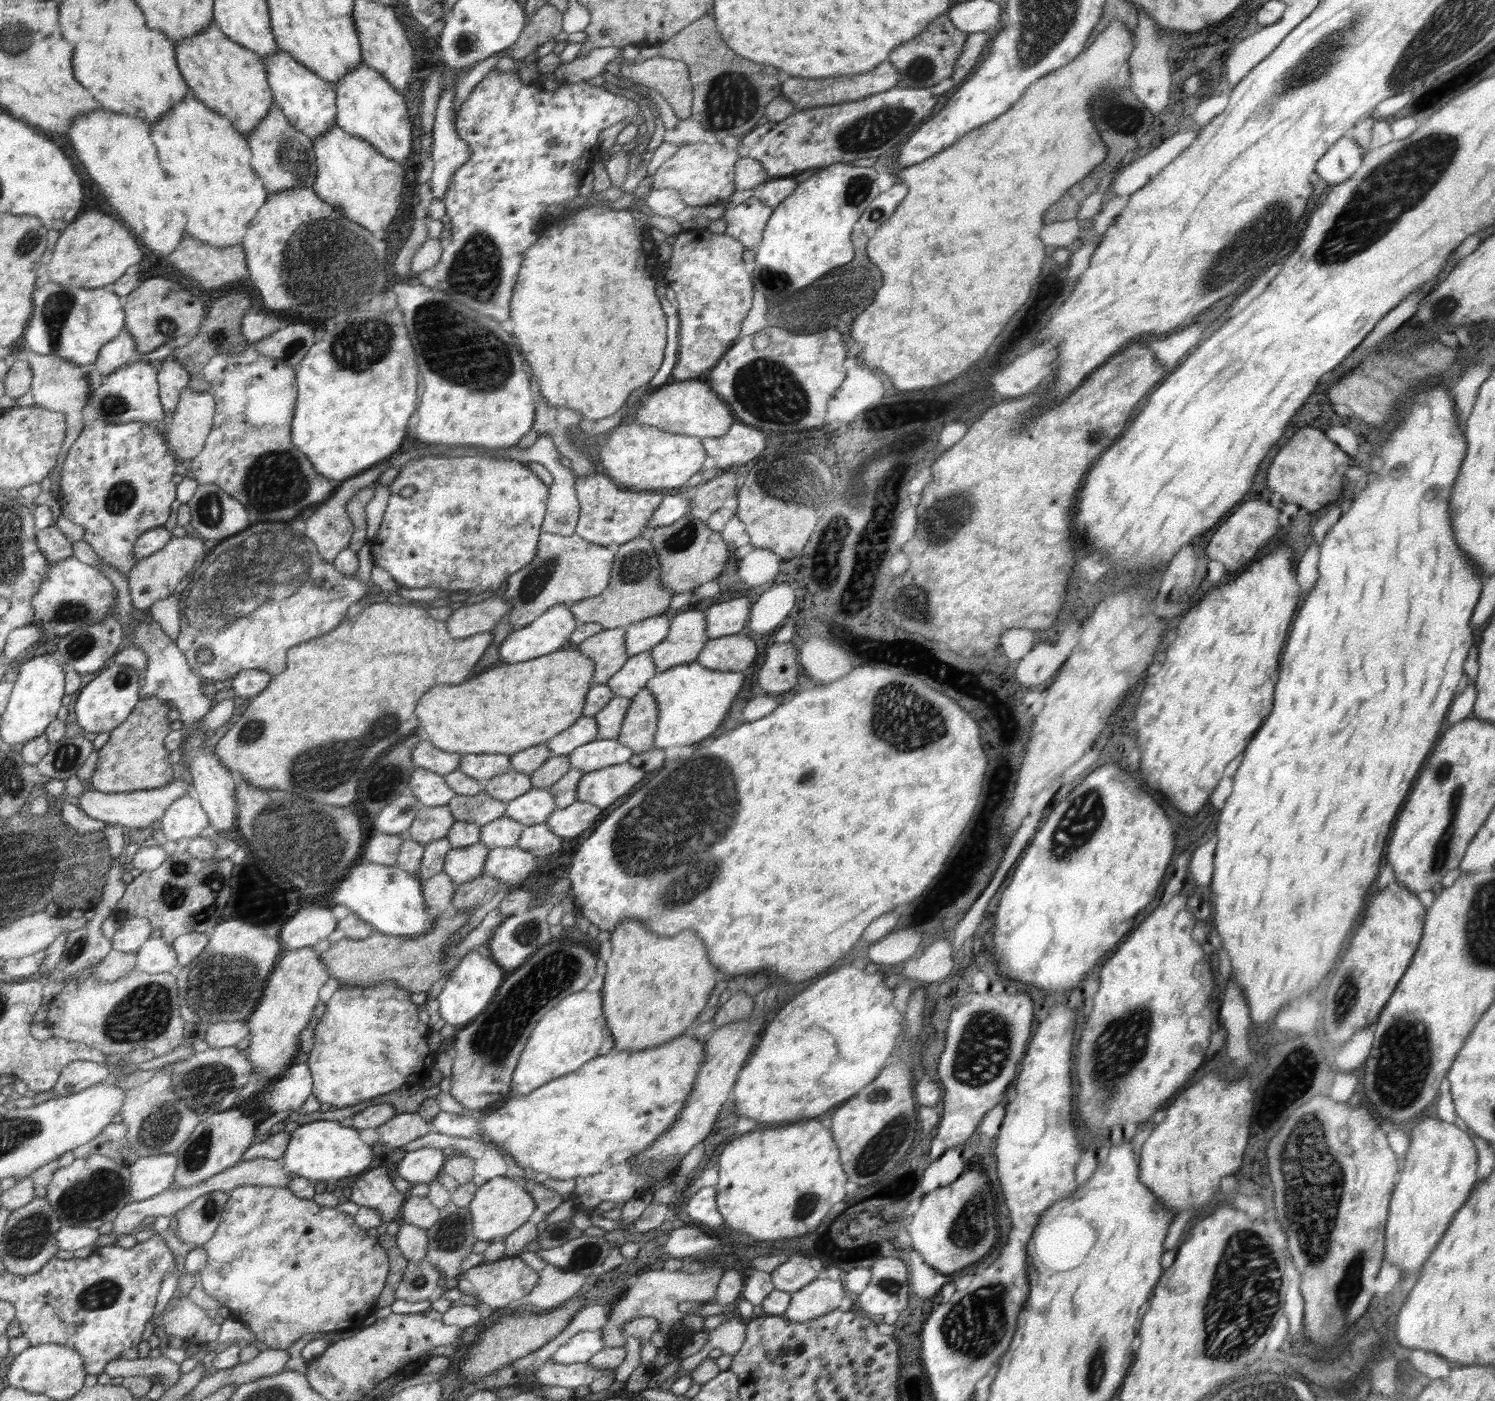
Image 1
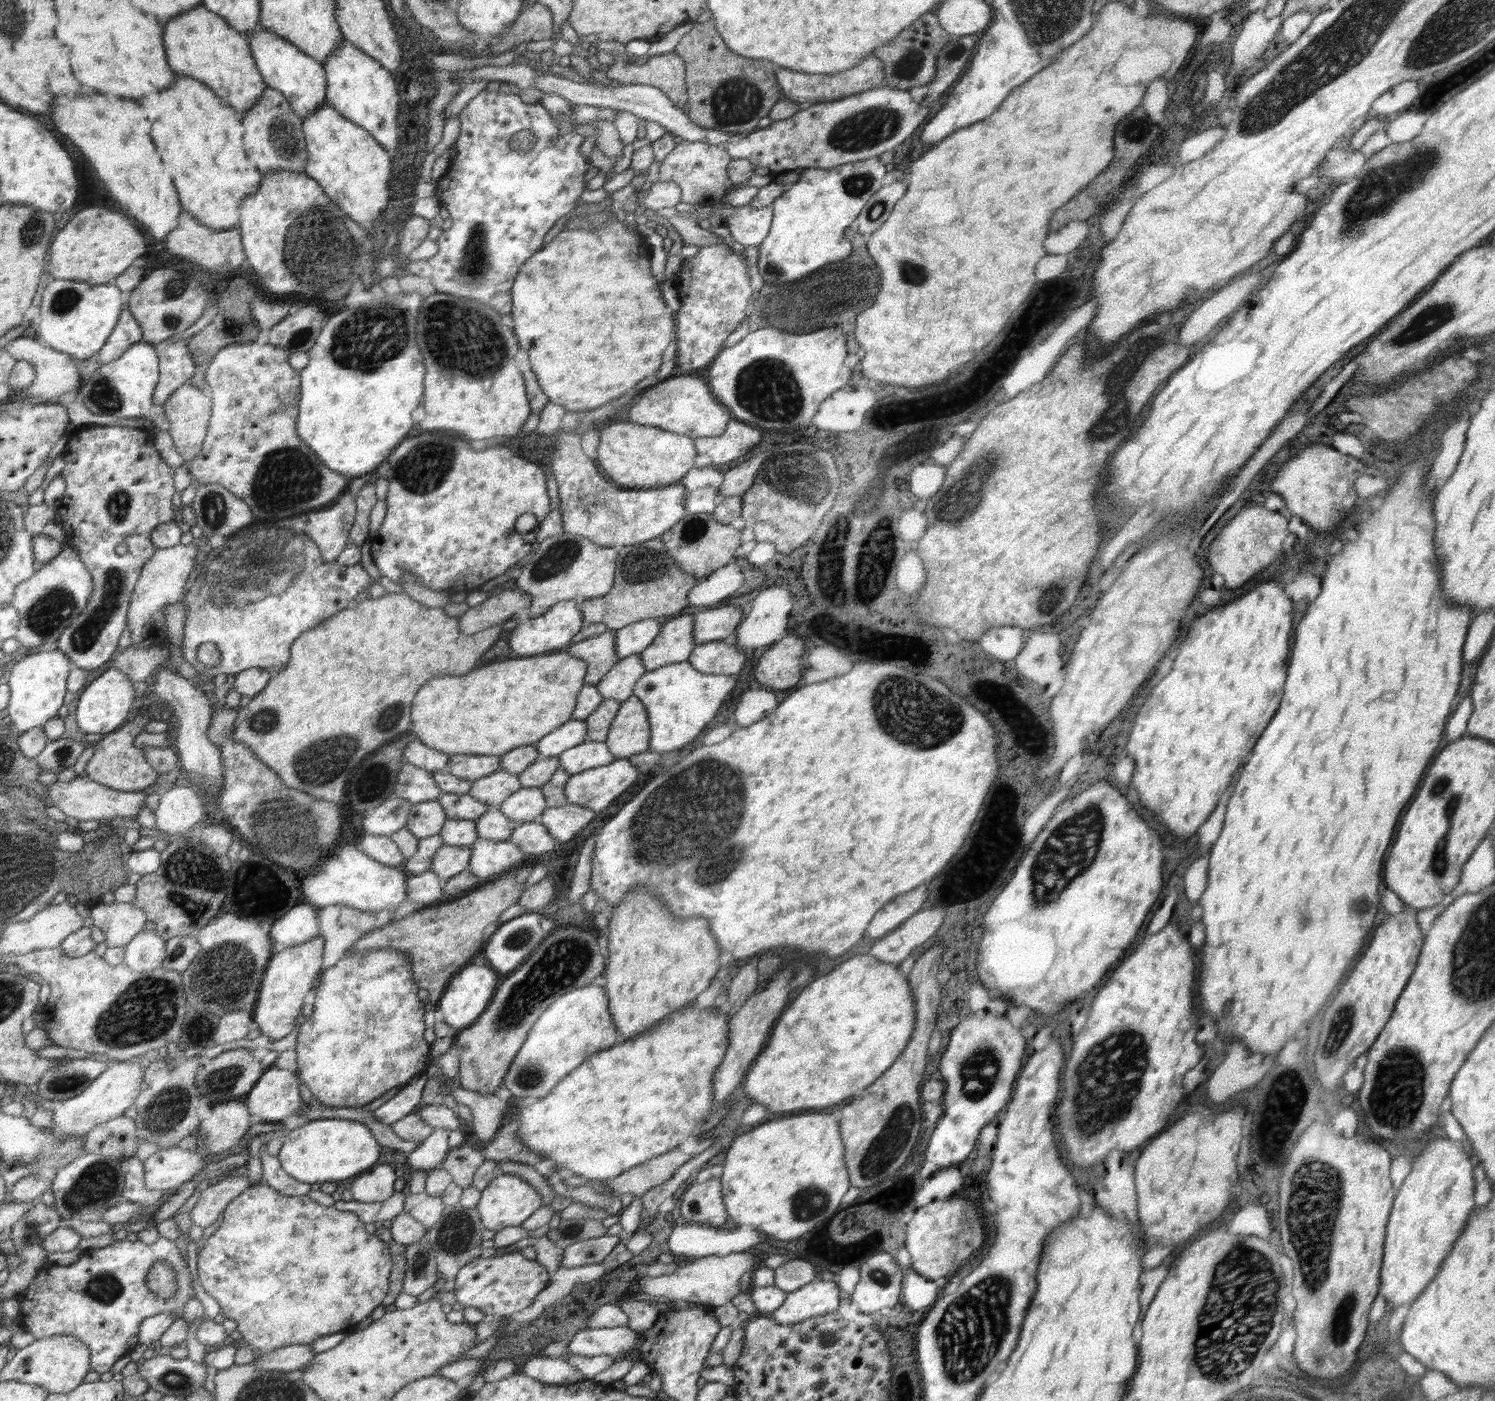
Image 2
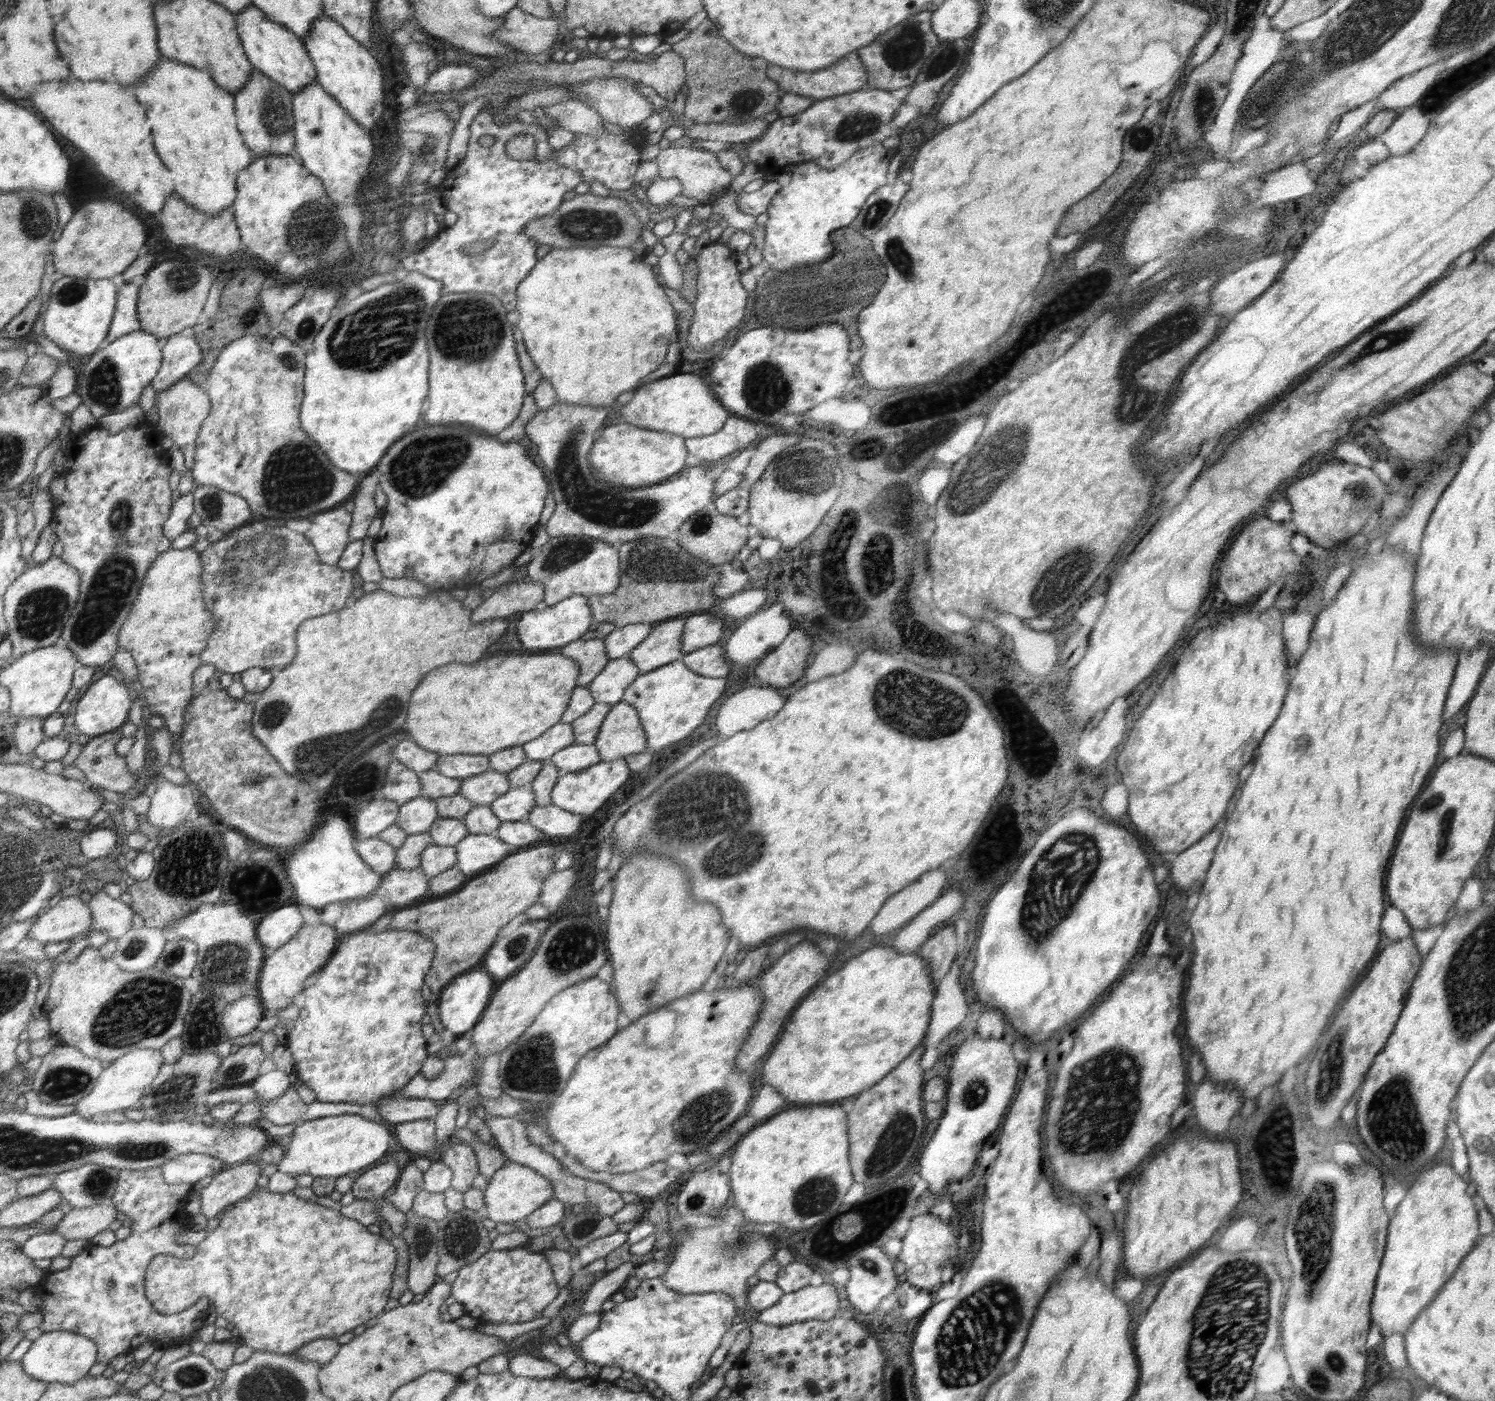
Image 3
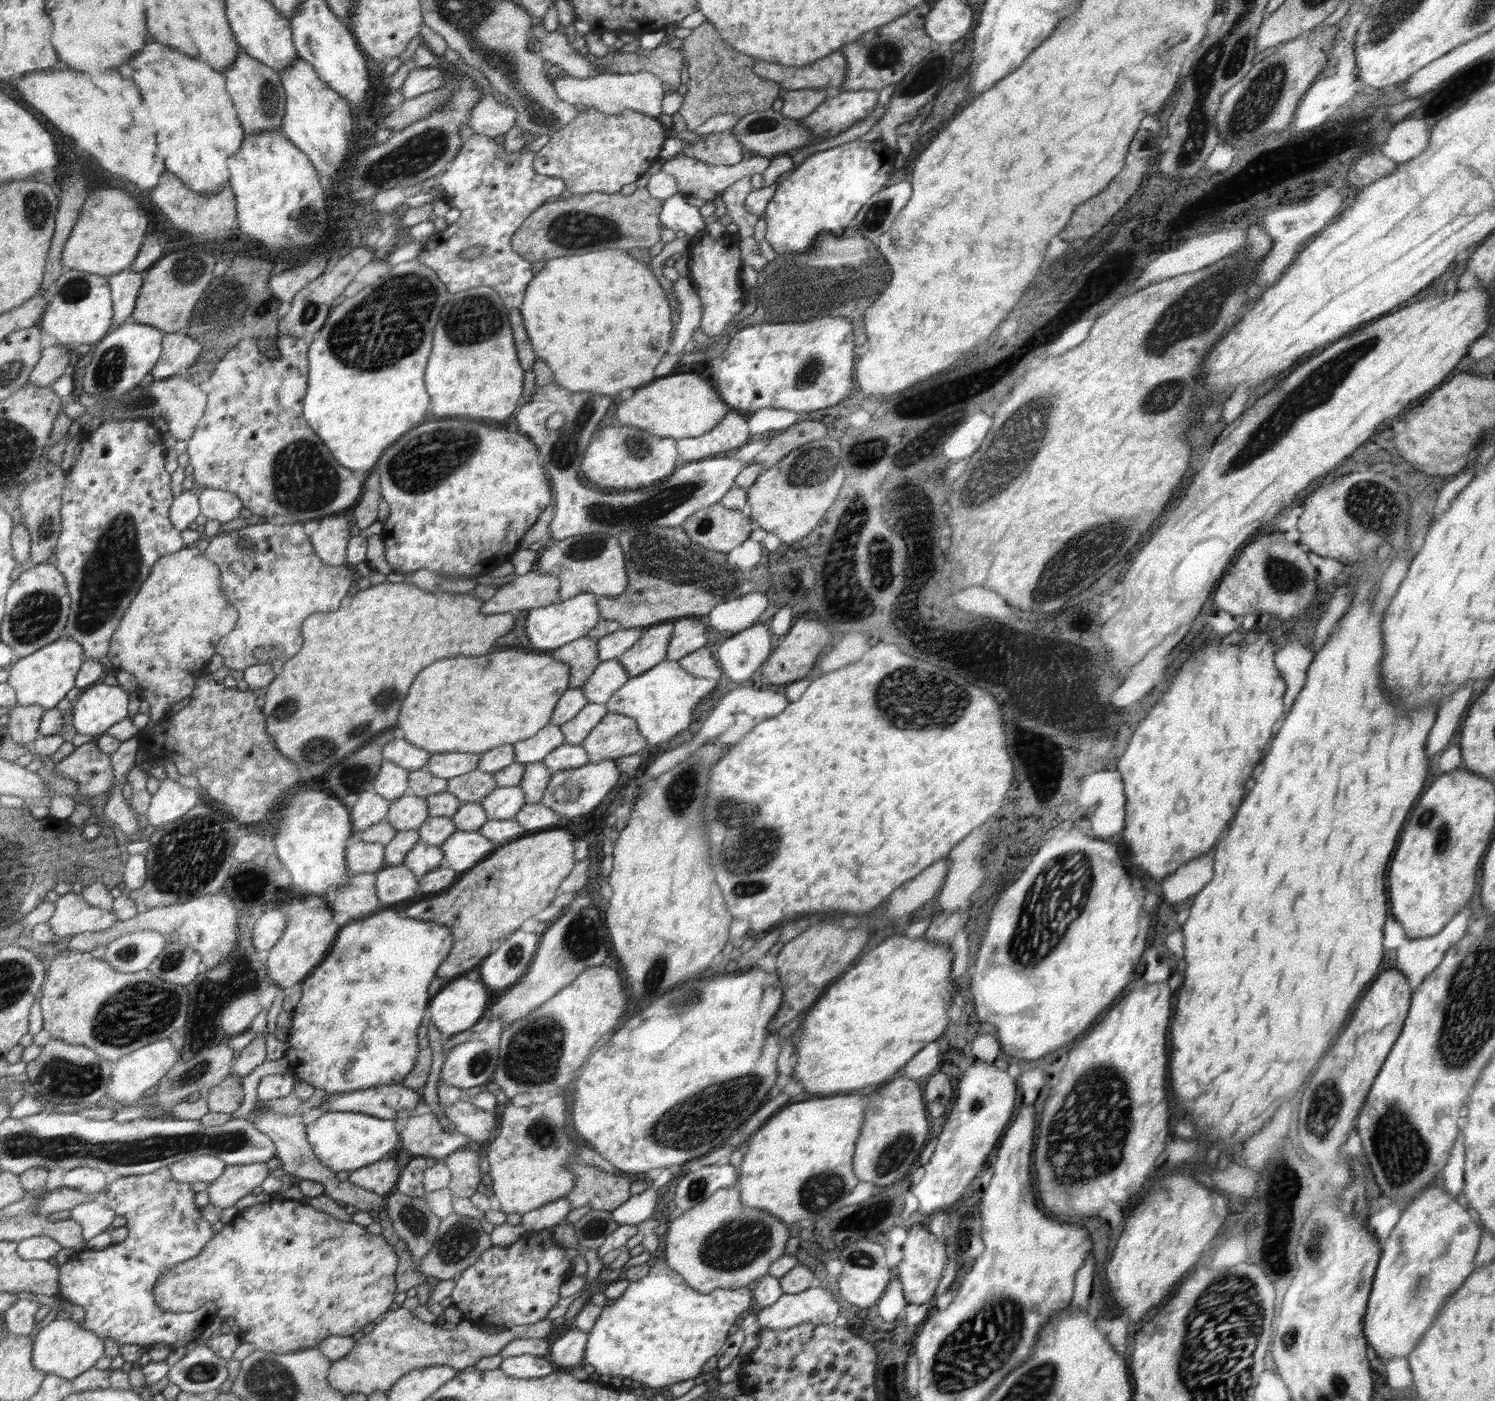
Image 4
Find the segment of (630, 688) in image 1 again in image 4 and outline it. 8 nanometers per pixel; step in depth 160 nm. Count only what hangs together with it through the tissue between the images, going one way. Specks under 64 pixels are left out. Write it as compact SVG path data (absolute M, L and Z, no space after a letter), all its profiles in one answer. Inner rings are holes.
M612 659L601 662L581 689L589 703L605 704L629 680L626 667L619 659Z

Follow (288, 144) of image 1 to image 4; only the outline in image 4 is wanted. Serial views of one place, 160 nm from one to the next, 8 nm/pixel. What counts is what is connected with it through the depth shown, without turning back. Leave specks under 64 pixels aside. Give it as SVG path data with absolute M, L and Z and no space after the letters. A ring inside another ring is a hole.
M241 51L233 64L228 66L223 74L227 78L228 94L231 94L236 110L240 110L239 121L244 122L244 135L261 133L262 131L280 131L282 129L287 95L279 72Z

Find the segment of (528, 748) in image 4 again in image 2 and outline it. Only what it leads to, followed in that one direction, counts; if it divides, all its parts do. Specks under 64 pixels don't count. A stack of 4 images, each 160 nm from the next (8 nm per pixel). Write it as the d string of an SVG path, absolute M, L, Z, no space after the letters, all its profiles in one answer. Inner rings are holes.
M572 718L566 724L548 733L542 740L535 742L538 759L557 757L564 750L578 746L586 741L586 721Z

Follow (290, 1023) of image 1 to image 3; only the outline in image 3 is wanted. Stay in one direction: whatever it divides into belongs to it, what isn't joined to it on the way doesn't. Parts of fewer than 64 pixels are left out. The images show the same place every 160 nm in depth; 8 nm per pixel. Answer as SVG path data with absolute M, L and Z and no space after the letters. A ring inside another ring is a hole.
M306 923L286 944L266 958L263 975L260 978L260 995L258 995L263 1008L263 1016L271 1010L280 1012L286 1008L286 1004L292 1002L294 996L300 995L300 992L304 990L304 980L327 964L336 941L332 926L326 923L310 926Z

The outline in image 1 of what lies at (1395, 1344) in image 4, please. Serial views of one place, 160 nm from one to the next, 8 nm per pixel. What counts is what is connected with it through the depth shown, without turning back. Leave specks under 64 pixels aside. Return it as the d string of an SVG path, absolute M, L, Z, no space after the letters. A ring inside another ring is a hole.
M1422 1117L1422 1122L1412 1130L1412 1142L1408 1147L1400 1179L1396 1180L1388 1209L1385 1226L1385 1258L1400 1267L1404 1274L1418 1272L1431 1256L1432 1251L1451 1225L1456 1212L1468 1200L1470 1193L1478 1181L1476 1164L1478 1154L1470 1137L1470 1132L1462 1125L1444 1122L1439 1118Z

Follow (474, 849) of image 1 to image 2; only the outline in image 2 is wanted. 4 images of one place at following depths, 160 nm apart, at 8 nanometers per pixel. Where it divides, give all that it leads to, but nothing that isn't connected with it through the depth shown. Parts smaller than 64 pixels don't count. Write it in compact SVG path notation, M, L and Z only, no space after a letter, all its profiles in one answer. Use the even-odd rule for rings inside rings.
M442 845L434 853L431 871L444 882L467 868L471 862L471 854L472 849L469 846Z

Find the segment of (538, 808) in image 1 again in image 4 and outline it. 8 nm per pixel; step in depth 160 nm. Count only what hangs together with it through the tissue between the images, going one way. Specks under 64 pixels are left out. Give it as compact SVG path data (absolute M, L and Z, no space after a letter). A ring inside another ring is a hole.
M516 785L496 787L480 803L489 820L502 820L514 817L527 802L523 791Z

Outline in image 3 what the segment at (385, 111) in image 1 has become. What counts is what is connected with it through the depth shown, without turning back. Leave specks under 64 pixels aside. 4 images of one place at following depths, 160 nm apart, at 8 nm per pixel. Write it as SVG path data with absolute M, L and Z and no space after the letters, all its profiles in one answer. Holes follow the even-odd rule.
M320 15L306 38L307 52L318 71L318 84L330 93L352 118L367 128L374 127L384 112L384 78L378 60L352 34L346 34L340 23Z

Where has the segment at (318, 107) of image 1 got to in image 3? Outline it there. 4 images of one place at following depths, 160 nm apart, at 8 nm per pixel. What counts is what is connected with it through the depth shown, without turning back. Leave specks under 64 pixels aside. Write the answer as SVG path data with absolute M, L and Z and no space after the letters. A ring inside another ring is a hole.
M253 4L235 14L235 19L243 50L255 68L264 76L272 78L274 82L287 88L292 95L317 81L318 71L315 69L314 62L311 61L306 44L298 38L296 33L266 18L264 12L260 12Z

